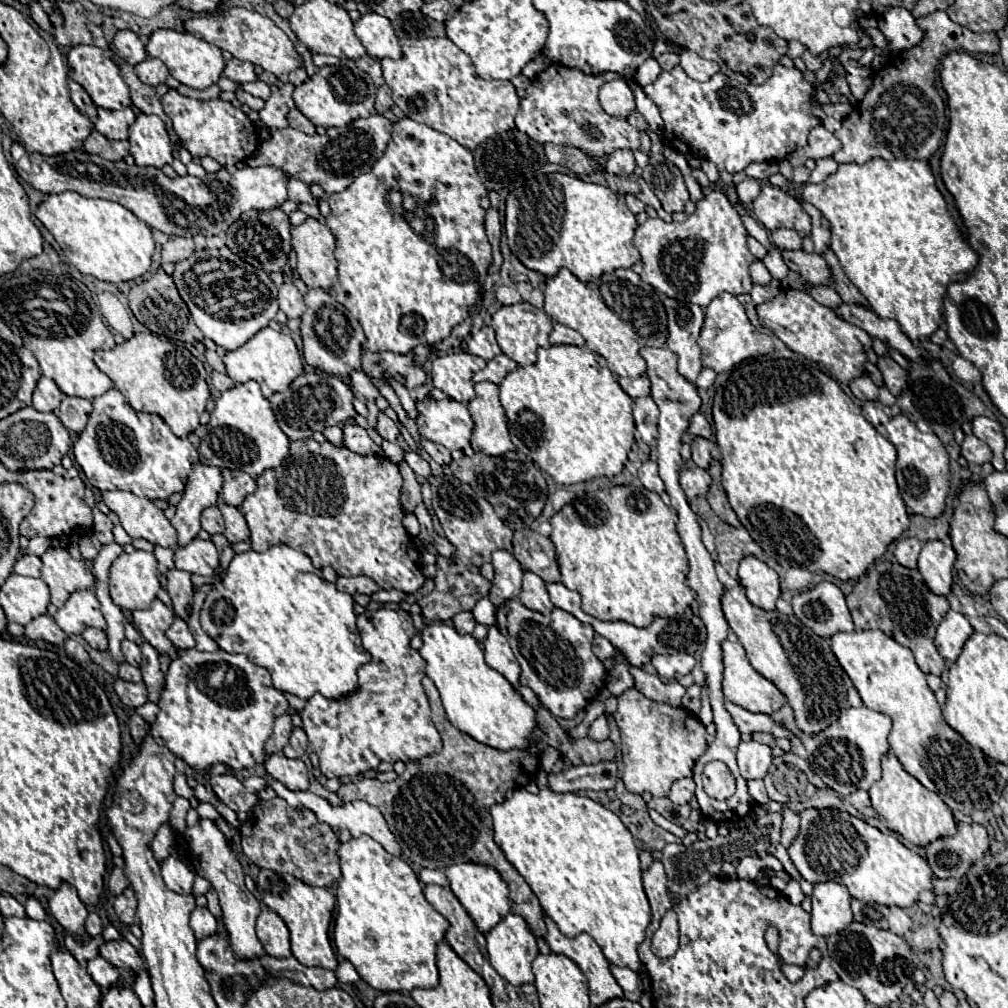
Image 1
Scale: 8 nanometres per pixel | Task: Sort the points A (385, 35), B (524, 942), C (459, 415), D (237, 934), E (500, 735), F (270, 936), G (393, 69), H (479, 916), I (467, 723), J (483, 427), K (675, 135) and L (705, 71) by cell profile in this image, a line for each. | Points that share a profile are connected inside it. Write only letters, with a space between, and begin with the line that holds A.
A
B
C
D
E I
F
G
H
J
K
L

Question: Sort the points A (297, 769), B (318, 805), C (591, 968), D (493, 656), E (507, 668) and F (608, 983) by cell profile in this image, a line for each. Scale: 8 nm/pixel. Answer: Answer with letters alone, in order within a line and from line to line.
A
B
C F
D E

